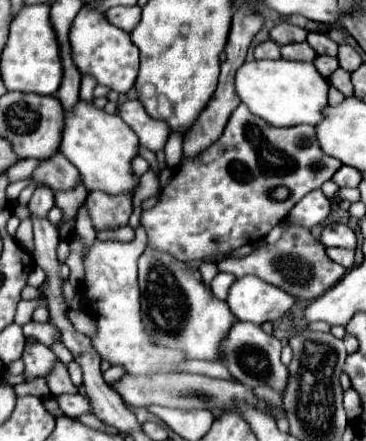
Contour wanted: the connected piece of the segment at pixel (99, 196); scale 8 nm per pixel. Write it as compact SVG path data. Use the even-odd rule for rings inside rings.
M93 191L87 195L87 207L89 207L91 221L97 231L115 229L115 227L125 225L133 211L129 193L107 195L101 191Z

